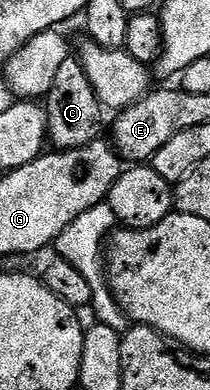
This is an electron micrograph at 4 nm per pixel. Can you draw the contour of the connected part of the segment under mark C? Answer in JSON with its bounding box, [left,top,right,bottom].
[43,55,106,150]

